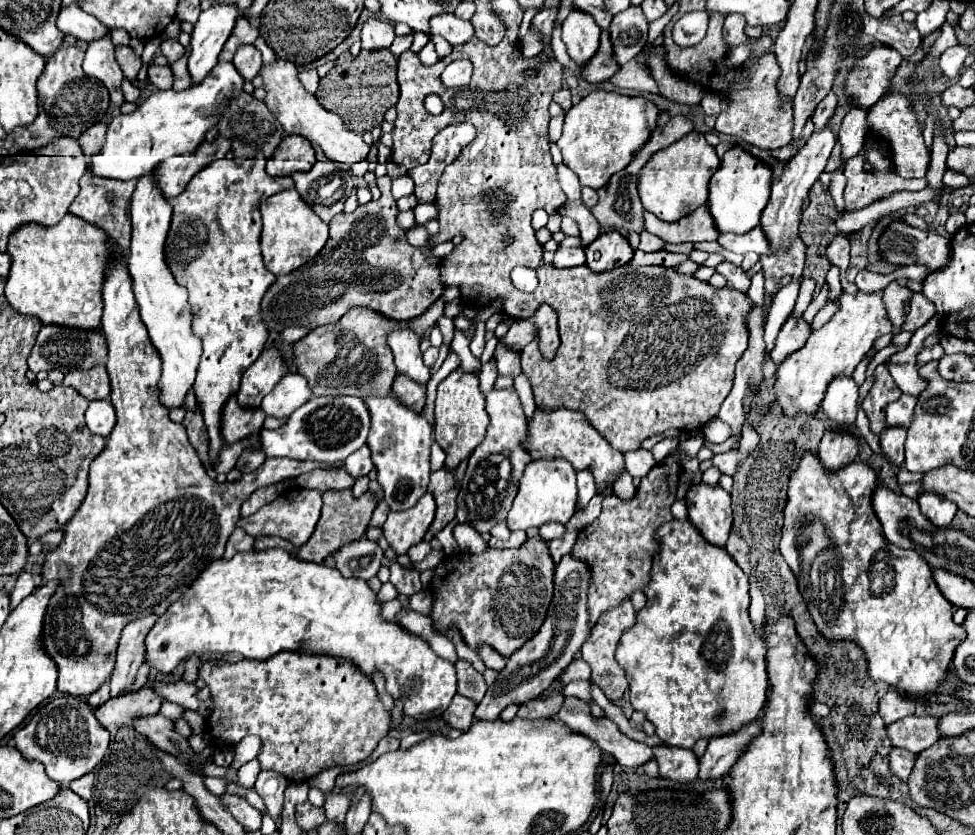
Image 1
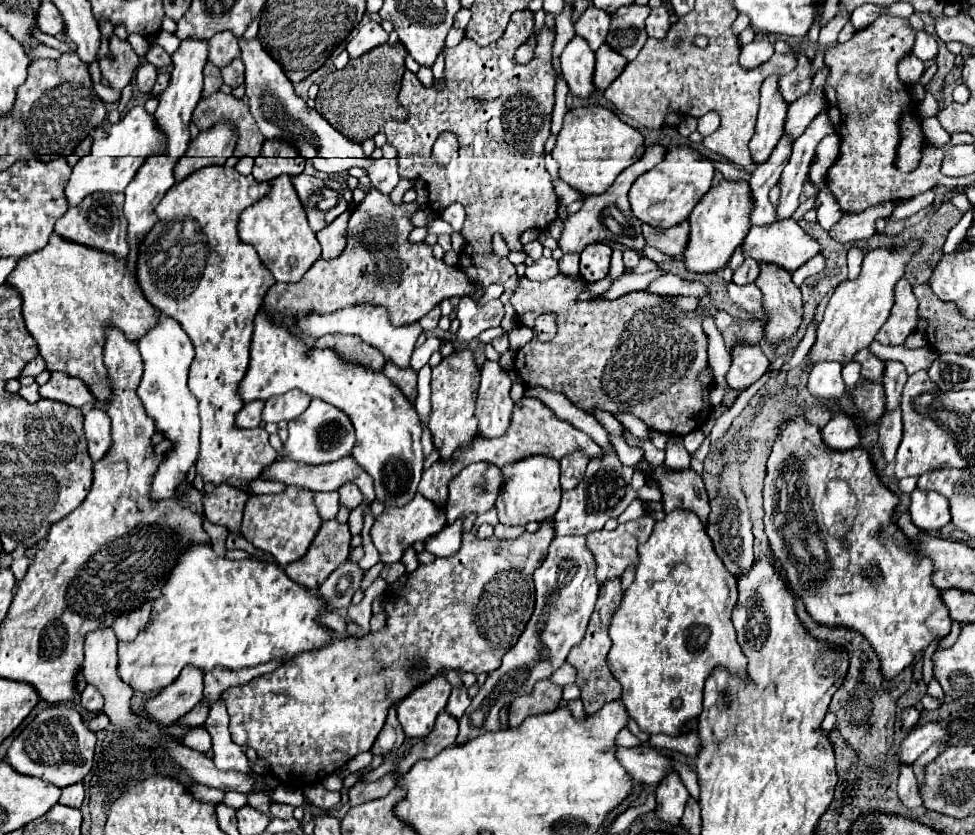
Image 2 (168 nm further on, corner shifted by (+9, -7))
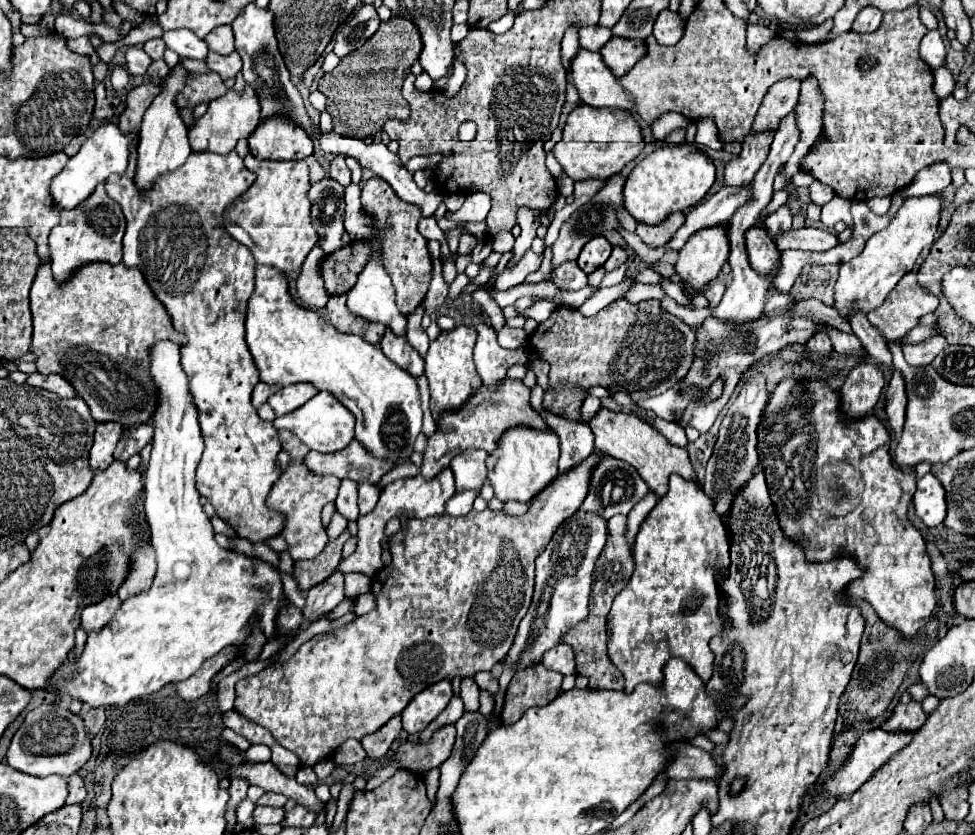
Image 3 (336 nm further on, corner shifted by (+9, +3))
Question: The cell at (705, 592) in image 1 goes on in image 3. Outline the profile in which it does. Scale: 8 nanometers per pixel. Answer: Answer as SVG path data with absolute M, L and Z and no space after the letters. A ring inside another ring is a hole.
M672 474L670 490L640 526L634 544L634 574L614 598L608 614L608 656L624 674L626 692L640 682L660 684L664 666L672 658L686 660L702 682L710 680L712 650L708 642L730 628L718 610L722 592L716 582L716 574L728 570L728 548L726 528L712 512L712 500L698 484Z

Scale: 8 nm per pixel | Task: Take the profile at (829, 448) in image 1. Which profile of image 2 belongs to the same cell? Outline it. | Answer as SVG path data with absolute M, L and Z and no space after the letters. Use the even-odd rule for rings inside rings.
M836 412L832 420L822 428L822 438L832 450L852 450L860 442L860 434L856 422L846 412Z

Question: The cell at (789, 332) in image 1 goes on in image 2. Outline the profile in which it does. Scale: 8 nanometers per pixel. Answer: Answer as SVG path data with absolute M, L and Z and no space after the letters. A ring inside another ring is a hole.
M760 262L760 276L754 284L762 290L764 308L770 316L770 322L764 328L766 338L772 344L790 338L802 322L800 288L794 286L790 272L768 262Z

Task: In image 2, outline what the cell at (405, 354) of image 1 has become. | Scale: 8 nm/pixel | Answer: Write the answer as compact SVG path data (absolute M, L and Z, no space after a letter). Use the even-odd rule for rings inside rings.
M362 302L360 306L348 306L344 310L336 310L332 314L310 314L302 320L298 320L298 328L312 336L312 338L320 338L324 334L356 334L360 336L364 342L372 344L374 348L378 348L386 360L392 360L396 366L406 368L410 364L411 355L415 348L416 341L423 332L422 327L418 322L406 326L392 326L388 312L384 310L384 306L372 306L372 302Z

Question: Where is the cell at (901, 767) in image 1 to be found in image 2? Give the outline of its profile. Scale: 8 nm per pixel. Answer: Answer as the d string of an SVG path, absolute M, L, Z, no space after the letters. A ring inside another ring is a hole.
M908 764L900 766L898 796L900 796L900 802L902 802L908 810L914 810L914 808L922 806L922 798L920 798L918 786L916 786L916 776L914 776L914 772L912 772L912 766L908 766Z

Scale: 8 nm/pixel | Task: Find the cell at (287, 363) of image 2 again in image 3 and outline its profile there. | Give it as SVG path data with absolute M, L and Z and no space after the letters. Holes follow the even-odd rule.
M256 266L256 288L248 304L246 318L246 342L250 354L260 372L260 380L266 384L288 386L296 382L310 382L316 390L326 390L340 404L344 404L356 416L356 440L364 444L364 448L380 460L392 460L396 466L410 460L414 452L416 436L422 426L422 408L420 408L420 392L418 384L408 372L392 364L384 352L356 334L342 334L330 324L322 320L320 314L312 310L304 310L296 306L288 294L288 282L282 272L276 272L268 266Z

